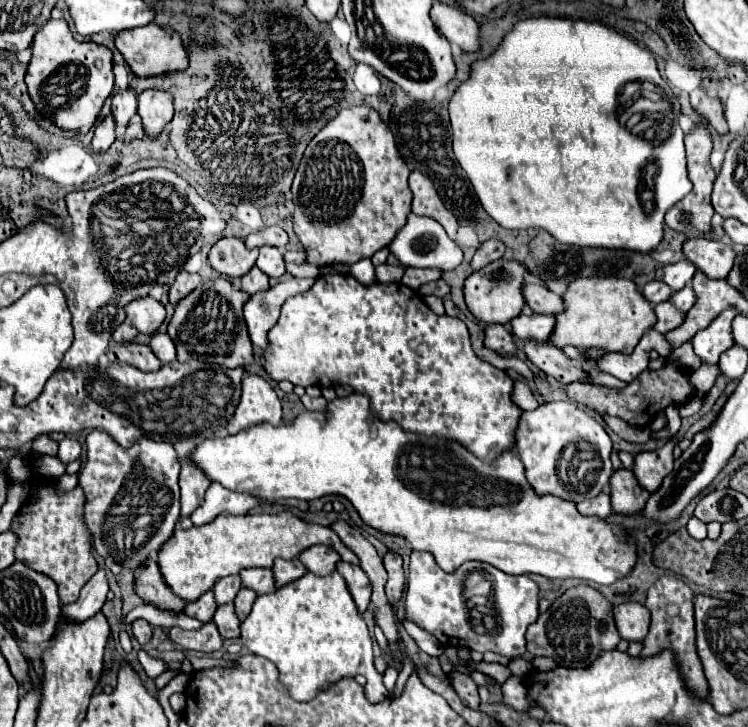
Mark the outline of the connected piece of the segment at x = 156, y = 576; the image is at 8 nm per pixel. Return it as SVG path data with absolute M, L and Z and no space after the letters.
M150 559L148 567L144 567L144 573L136 577L136 593L146 603L154 603L160 609L172 609L172 611L184 609L184 601L178 595L174 595L172 589L166 585L156 559Z

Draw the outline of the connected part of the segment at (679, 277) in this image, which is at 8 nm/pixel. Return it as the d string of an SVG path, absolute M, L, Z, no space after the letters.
M678 261L678 263L672 263L672 265L664 265L656 271L656 279L658 281L664 281L666 285L670 285L672 291L680 291L682 287L686 287L692 277L694 277L694 271L696 267L690 263L690 261Z

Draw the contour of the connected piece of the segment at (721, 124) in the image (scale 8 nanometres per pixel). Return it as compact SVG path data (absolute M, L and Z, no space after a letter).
M696 89L696 91L690 93L690 103L692 103L694 111L702 119L706 119L706 123L710 127L714 127L718 131L718 135L726 135L728 133L728 125L726 125L726 119L722 115L722 103L720 101L710 101L704 91Z

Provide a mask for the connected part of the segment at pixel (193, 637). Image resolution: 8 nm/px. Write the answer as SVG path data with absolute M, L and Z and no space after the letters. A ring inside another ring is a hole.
M214 621L202 623L200 629L196 631L184 631L184 629L170 629L170 639L182 647L182 649L192 649L192 651L204 651L212 653L222 647L222 637L214 625Z

